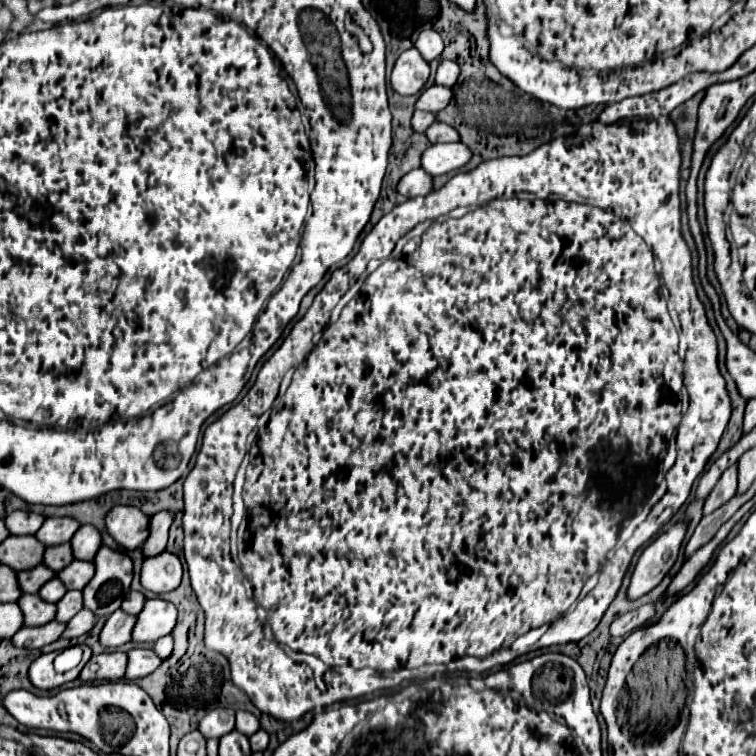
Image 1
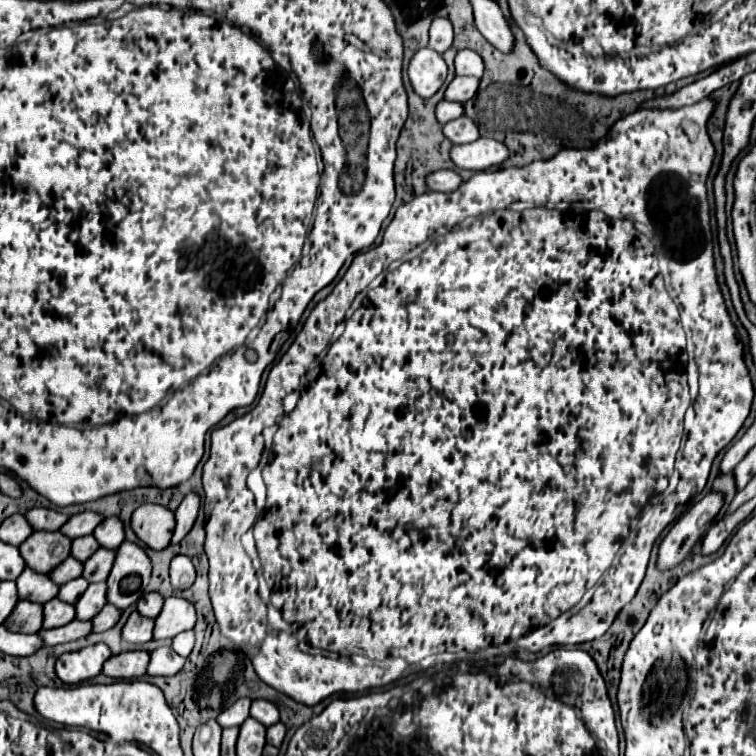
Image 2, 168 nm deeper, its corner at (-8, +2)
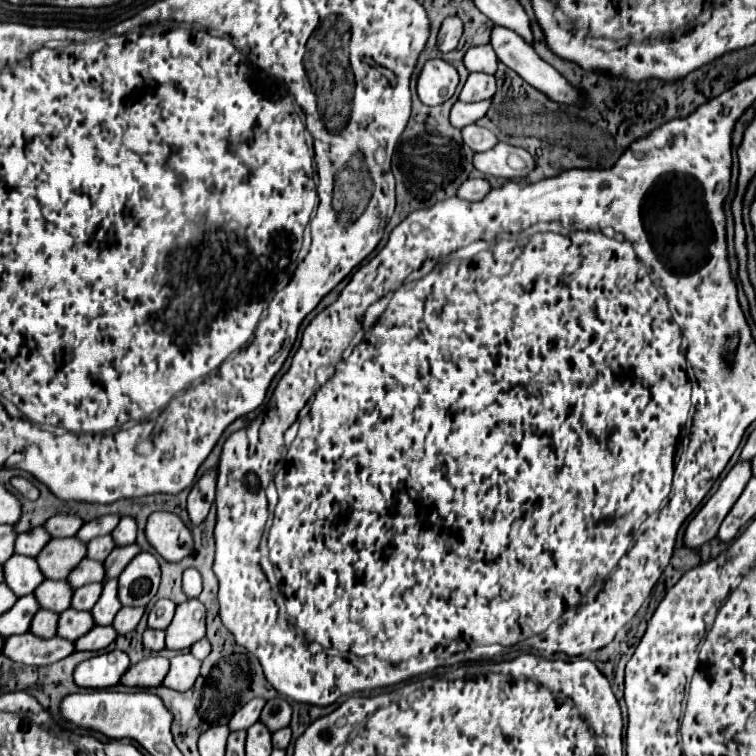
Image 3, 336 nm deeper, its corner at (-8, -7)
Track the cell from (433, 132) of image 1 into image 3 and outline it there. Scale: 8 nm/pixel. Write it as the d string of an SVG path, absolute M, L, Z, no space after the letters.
M477 124L465 126L461 130L461 136L463 136L463 144L467 144L473 152L485 152L485 150L489 150L489 148L493 148L497 144L495 134L489 132L487 128L477 126Z

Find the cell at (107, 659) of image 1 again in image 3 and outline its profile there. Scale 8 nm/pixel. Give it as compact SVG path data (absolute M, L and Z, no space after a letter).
M149 656L149 658L143 658L141 662L133 664L131 668L127 668L127 672L121 676L121 684L141 686L141 688L159 686L161 680L165 678L167 670L169 670L169 660L167 658Z

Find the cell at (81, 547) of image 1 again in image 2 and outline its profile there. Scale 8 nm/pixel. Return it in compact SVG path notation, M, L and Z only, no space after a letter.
M107 517L95 531L95 539L99 541L101 547L111 547L117 549L125 541L125 531L123 531L123 521L119 517Z

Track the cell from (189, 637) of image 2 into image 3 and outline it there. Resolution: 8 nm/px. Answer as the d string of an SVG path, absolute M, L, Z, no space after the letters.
M203 638L203 640L199 640L199 642L195 642L191 648L189 648L189 652L197 658L197 660L203 660L209 652L211 652L211 646L209 646L209 642Z

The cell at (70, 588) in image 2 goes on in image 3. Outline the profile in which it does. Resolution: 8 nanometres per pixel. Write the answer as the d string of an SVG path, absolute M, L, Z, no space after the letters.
M87 584L87 586L77 588L73 592L71 608L75 608L75 610L91 610L95 606L95 602L99 600L101 590L103 590L101 584Z

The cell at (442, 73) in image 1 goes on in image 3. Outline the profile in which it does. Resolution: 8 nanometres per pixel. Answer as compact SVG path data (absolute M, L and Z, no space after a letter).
M485 44L485 46L475 46L475 48L467 50L467 54L465 54L465 68L469 72L495 74L495 70L497 70L497 56L495 56L493 48L489 44Z

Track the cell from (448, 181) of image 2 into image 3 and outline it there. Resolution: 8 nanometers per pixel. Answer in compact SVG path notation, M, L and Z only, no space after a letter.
M475 178L475 180L465 180L459 188L457 188L457 198L463 200L481 200L487 192L489 192L489 184L483 178Z

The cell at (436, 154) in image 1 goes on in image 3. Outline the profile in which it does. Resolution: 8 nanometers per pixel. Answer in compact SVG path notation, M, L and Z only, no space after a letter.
M497 144L487 152L479 152L473 156L475 168L485 176L501 176L501 178L525 178L535 162L531 154L523 148L515 148L509 144Z

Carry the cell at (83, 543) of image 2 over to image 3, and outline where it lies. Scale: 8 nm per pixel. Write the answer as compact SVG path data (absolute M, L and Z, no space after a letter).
M103 536L103 538L95 538L87 544L87 558L91 560L99 560L103 562L107 558L107 554L115 548L111 536Z

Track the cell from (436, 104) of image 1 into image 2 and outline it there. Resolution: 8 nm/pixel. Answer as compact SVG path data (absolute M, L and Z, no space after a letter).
M457 75L451 81L451 85L447 87L445 99L455 99L455 101L465 103L465 101L469 101L477 93L479 83L481 83L479 77L473 77L473 75Z

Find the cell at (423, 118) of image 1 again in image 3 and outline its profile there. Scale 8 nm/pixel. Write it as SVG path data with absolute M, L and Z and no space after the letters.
M485 100L485 102L471 102L471 104L465 104L465 102L455 102L453 108L451 108L451 114L449 114L449 120L455 128L463 128L467 124L475 124L491 106L491 100Z

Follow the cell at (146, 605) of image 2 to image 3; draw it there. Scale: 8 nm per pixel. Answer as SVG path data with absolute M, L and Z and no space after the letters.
M157 600L149 612L147 626L157 628L157 630L165 630L173 618L173 612L175 612L175 604L171 600Z

